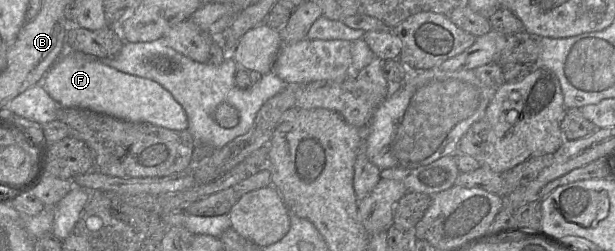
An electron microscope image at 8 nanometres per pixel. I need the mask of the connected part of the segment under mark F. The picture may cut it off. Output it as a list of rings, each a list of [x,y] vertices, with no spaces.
[[[66,52],[48,70],[41,85],[60,107],[83,108],[132,122],[149,122],[171,130],[188,128],[187,115],[172,94],[154,80],[121,72],[100,60],[86,60],[77,53]]]

